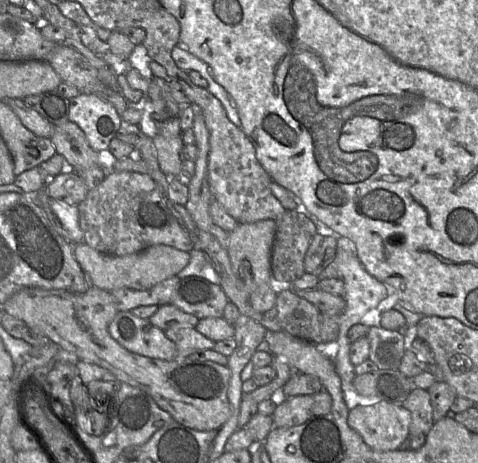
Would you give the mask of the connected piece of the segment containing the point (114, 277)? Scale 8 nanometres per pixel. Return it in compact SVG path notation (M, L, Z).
M83 241L74 245L73 248L74 256L90 284L109 292L119 288L149 289L157 283L177 275L190 262L189 252L164 244L153 245L141 252L124 256L103 254Z

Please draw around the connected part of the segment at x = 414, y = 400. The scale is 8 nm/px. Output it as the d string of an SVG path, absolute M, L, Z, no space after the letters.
M413 387L403 407L411 414L410 437L420 434L426 435L434 424L428 391Z

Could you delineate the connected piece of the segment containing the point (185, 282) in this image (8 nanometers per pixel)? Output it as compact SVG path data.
M188 276L181 279L171 304L200 320L223 317L228 302L220 285L201 277Z

